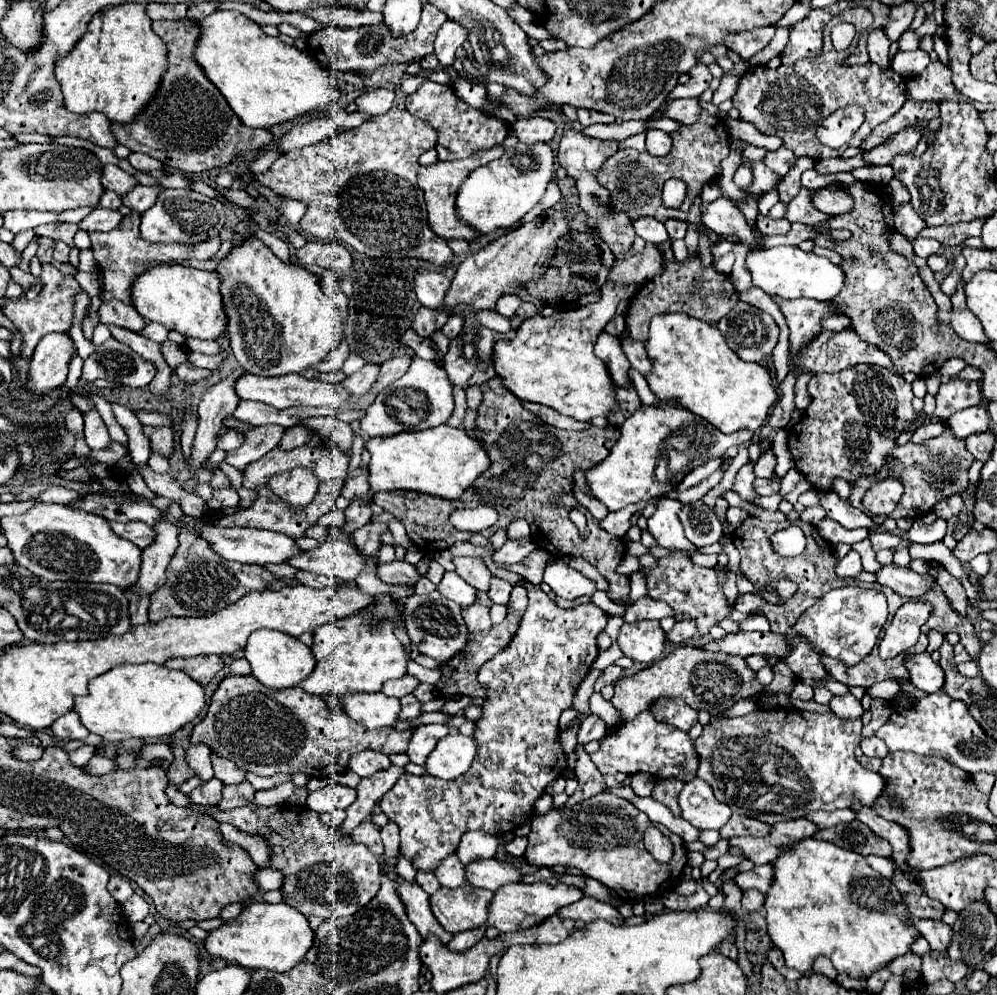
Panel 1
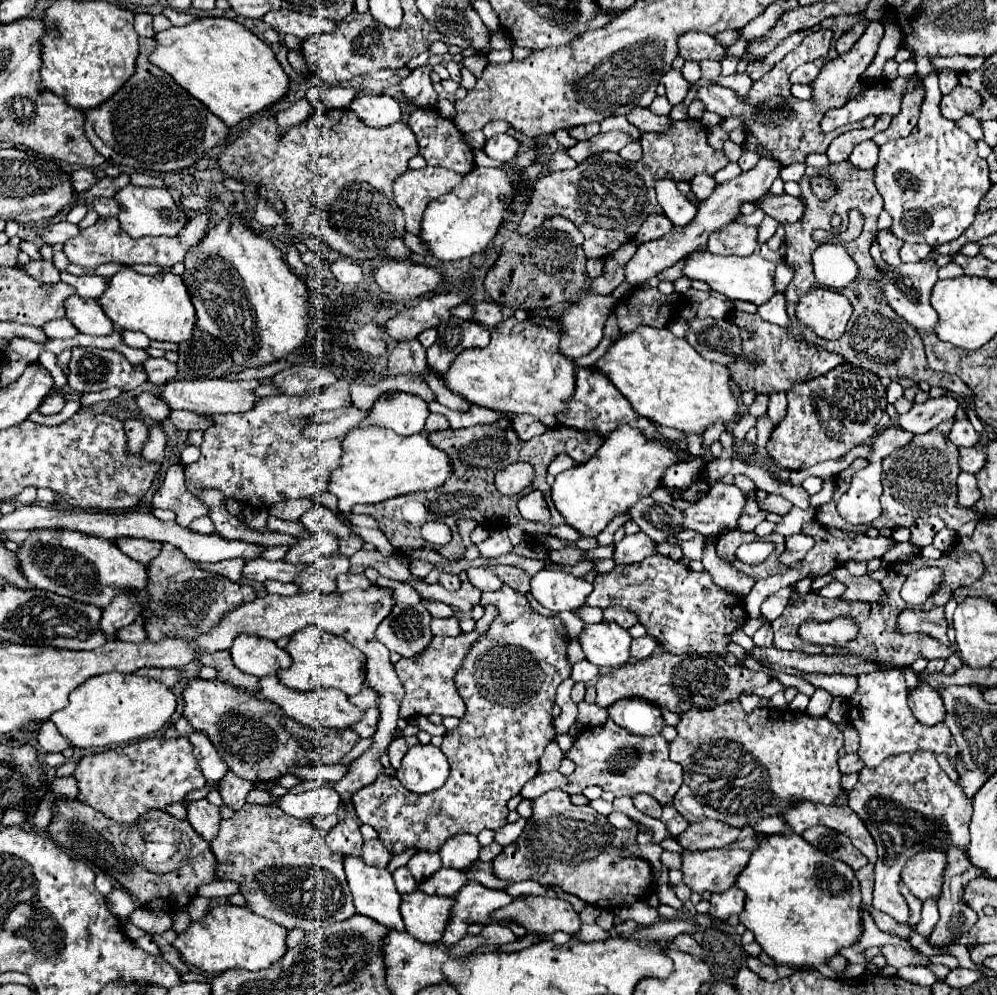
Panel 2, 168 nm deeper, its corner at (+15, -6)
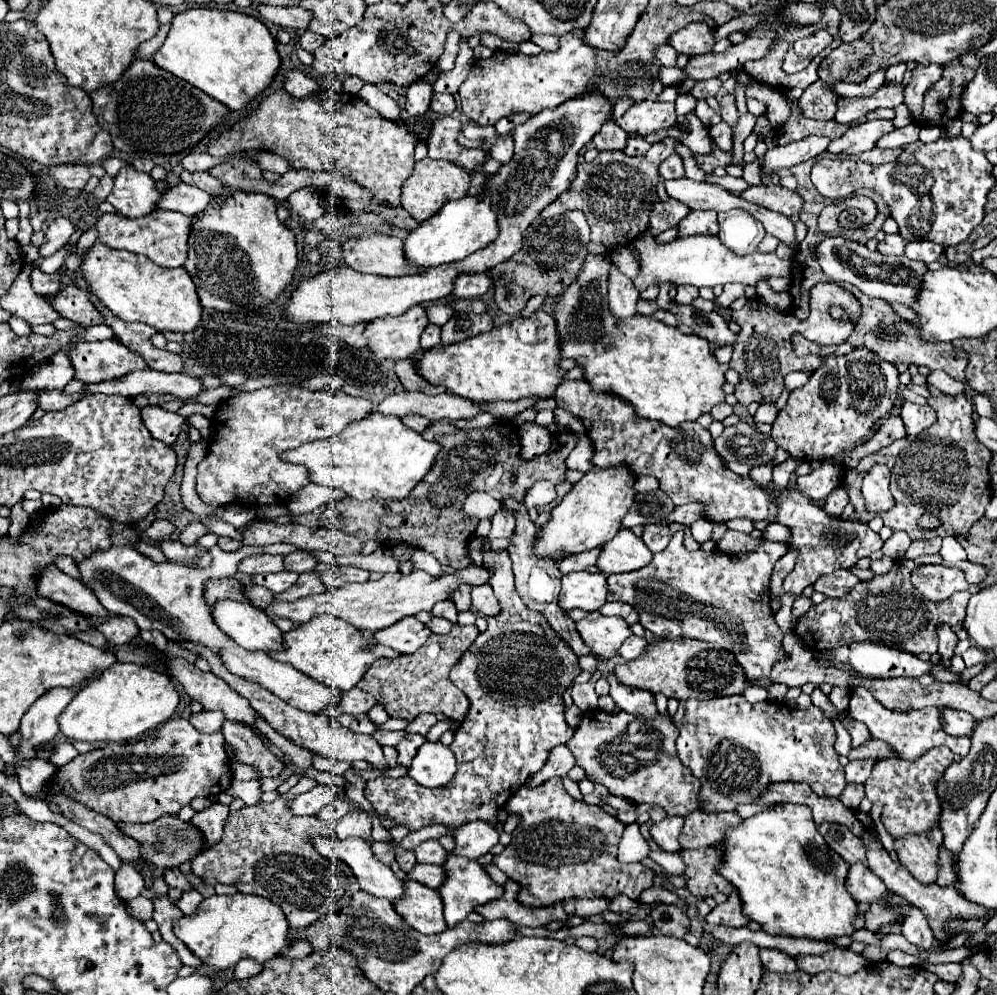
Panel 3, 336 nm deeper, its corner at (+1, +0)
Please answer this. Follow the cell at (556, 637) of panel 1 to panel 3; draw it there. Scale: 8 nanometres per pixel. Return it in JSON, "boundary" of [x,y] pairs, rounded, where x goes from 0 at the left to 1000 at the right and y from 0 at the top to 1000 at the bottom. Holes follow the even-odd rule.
{"boundary":[[[484,554],[484,560],[486,560],[486,570],[492,572],[492,582],[490,582],[490,586],[492,586],[492,590],[494,590],[494,596],[496,596],[501,608],[503,608],[503,616],[488,622],[488,624],[490,624],[488,634],[482,636],[482,638],[476,642],[476,646],[472,648],[472,652],[468,652],[468,656],[466,656],[466,658],[460,662],[460,666],[456,668],[456,674],[452,674],[452,684],[456,684],[456,688],[458,688],[458,690],[470,701],[470,705],[472,705],[472,713],[470,713],[468,721],[462,725],[460,733],[456,735],[456,745],[452,747],[452,755],[458,759],[458,777],[456,777],[456,781],[450,785],[450,789],[444,789],[444,791],[440,791],[440,793],[426,793],[426,791],[422,791],[418,785],[414,785],[410,779],[400,781],[400,783],[392,783],[392,781],[382,779],[382,781],[378,781],[378,783],[374,783],[374,785],[368,785],[368,789],[366,789],[366,801],[368,801],[370,807],[380,815],[380,819],[396,825],[398,829],[408,831],[410,835],[418,835],[418,833],[422,833],[422,831],[426,831],[426,829],[434,829],[434,827],[444,827],[444,829],[450,831],[450,833],[458,833],[458,831],[462,831],[462,829],[466,829],[466,827],[472,827],[472,825],[478,825],[478,823],[484,823],[484,825],[492,827],[492,829],[498,829],[498,815],[507,811],[507,807],[511,805],[511,801],[515,799],[515,795],[523,793],[523,791],[531,785],[531,781],[537,779],[537,777],[545,771],[545,767],[549,765],[551,755],[553,755],[557,749],[569,747],[569,745],[573,743],[573,739],[575,739],[575,733],[573,733],[573,731],[569,729],[569,725],[567,725],[565,698],[559,698],[557,694],[559,694],[559,692],[569,692],[569,690],[573,690],[577,678],[583,676],[583,670],[581,670],[581,666],[579,666],[579,658],[577,658],[575,652],[553,632],[553,628],[549,626],[549,622],[547,622],[543,616],[531,612],[531,610],[523,604],[523,600],[519,598],[517,584],[515,584],[515,576],[513,576],[511,556],[509,556],[509,554]]]}

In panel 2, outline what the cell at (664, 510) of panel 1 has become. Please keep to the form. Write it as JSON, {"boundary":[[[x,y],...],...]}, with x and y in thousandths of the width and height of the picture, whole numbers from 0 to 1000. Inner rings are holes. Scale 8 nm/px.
{"boundary":[[[643,534],[639,538],[627,538],[623,544],[615,546],[617,554],[615,554],[615,564],[617,568],[635,568],[635,566],[643,566],[647,560],[657,558],[657,546],[645,538]]]}

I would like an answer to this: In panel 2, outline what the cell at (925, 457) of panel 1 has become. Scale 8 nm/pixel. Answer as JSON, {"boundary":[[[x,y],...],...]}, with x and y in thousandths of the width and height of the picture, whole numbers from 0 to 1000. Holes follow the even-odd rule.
{"boundary":[[[956,421],[942,425],[928,437],[918,437],[904,453],[890,457],[886,461],[886,497],[884,497],[884,520],[876,526],[878,532],[902,532],[914,530],[920,520],[940,518],[946,522],[950,532],[962,534],[970,524],[980,524],[984,518],[976,510],[960,508],[960,477],[964,475],[960,467],[962,451],[952,443]]]}

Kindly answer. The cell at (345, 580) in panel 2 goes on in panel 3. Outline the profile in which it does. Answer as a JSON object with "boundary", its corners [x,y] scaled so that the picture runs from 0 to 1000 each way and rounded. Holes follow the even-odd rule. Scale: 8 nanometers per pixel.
{"boundary":[[[332,570],[324,576],[324,584],[326,584],[328,592],[336,592],[336,590],[344,590],[348,586],[368,584],[368,582],[370,582],[370,576],[360,570]]]}

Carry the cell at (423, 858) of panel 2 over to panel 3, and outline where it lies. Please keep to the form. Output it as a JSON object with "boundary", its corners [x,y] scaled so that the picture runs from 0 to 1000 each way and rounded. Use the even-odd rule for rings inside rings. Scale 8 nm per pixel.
{"boundary":[[[430,843],[430,845],[424,845],[422,849],[416,851],[416,859],[418,859],[418,865],[420,867],[434,867],[434,869],[444,869],[448,865],[448,859],[450,855],[446,855],[438,843]]]}

